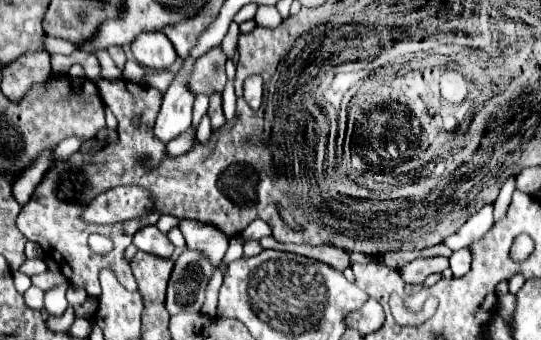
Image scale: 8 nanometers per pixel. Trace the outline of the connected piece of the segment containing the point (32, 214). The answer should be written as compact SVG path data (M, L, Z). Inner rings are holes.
M104 78L98 81L98 88L103 102L119 120L119 142L105 146L97 154L75 152L69 160L57 162L49 172L45 172L31 200L17 216L17 226L27 240L39 242L44 256L53 258L59 264L67 280L91 296L101 294L99 272L105 268L115 272L117 280L127 290L137 288L131 266L123 252L131 244L131 236L139 228L155 224L163 212L177 218L185 216L211 222L227 236L243 232L257 218L257 146L251 146L251 150L239 148L229 152L229 122L211 134L209 144L203 146L197 142L187 154L169 158L165 156L165 146L153 138L153 124L161 106L161 92L157 88L141 86L129 80L109 81ZM135 116L139 116L139 126L133 124ZM121 154L125 154L125 158ZM121 184L137 184L147 188L153 196L155 210L141 218L111 226L85 224L79 220L79 204L85 204L95 194ZM89 234L103 234L111 238L113 250L105 256L95 254L87 244Z

